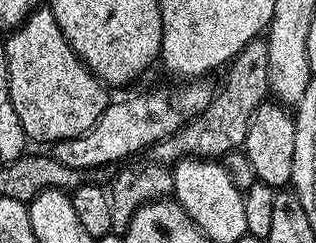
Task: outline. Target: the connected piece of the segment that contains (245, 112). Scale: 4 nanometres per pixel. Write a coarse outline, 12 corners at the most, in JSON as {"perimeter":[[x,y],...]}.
{"perimeter":[[267,46],[233,57],[207,109],[152,147],[158,163],[244,147],[270,97]]}

